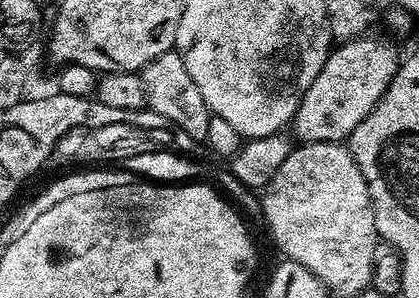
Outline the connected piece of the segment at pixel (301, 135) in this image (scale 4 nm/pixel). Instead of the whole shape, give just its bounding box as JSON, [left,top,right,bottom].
[289,33,401,144]

